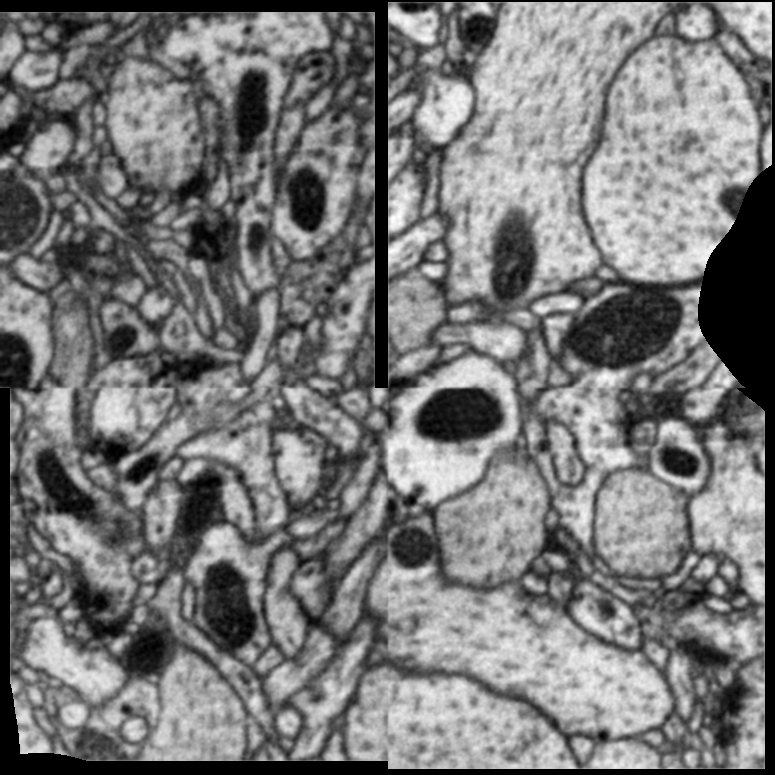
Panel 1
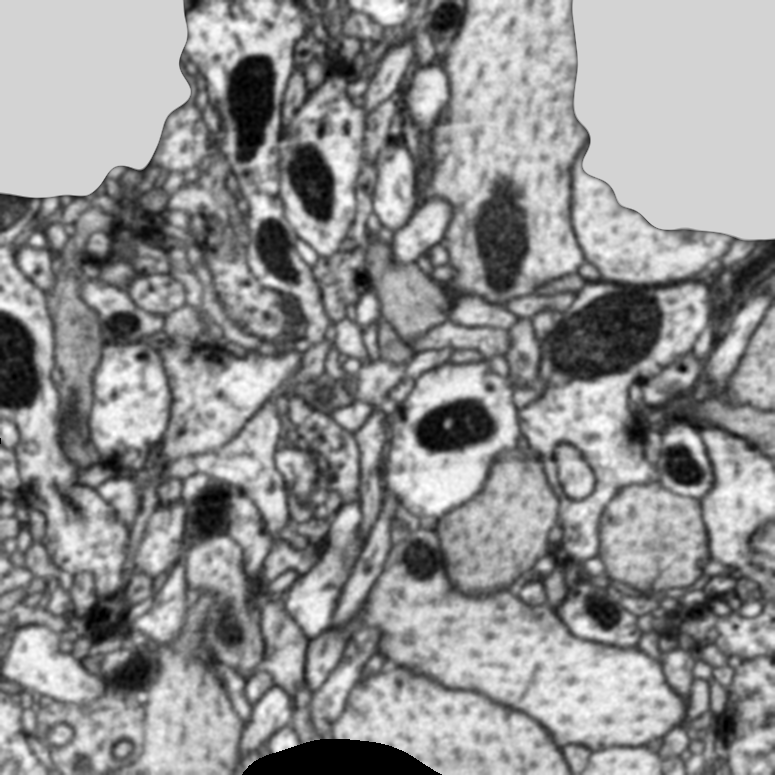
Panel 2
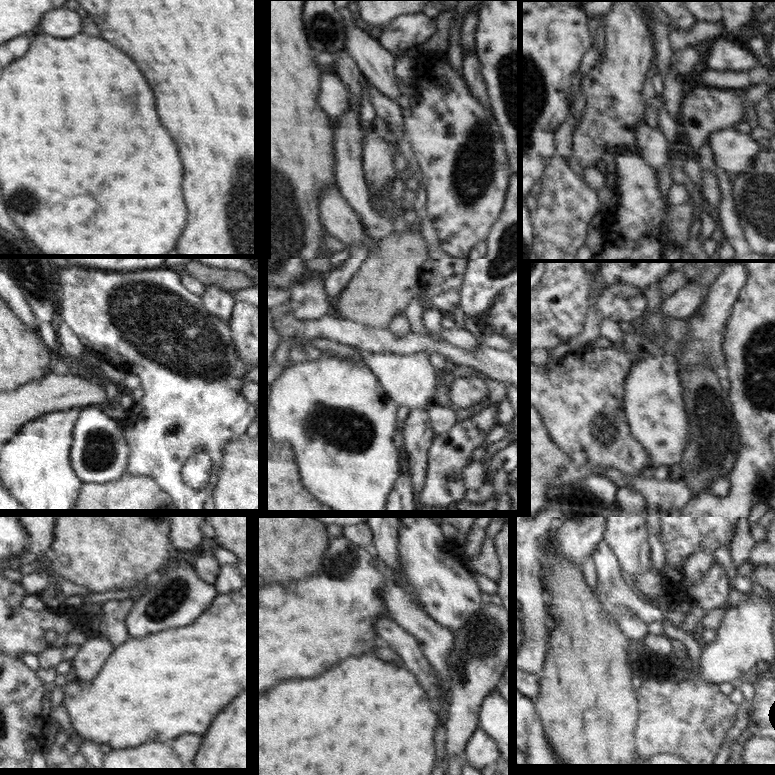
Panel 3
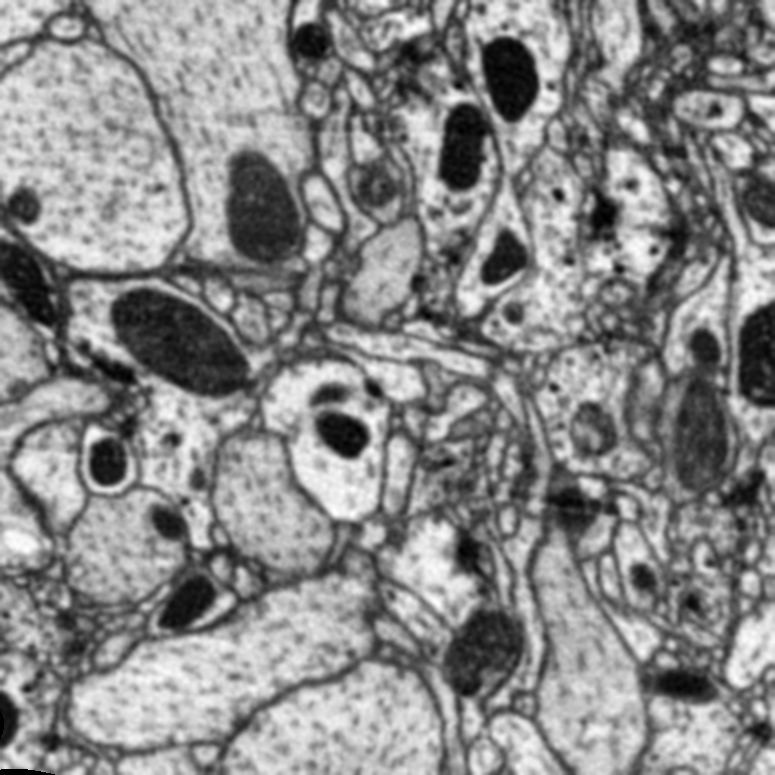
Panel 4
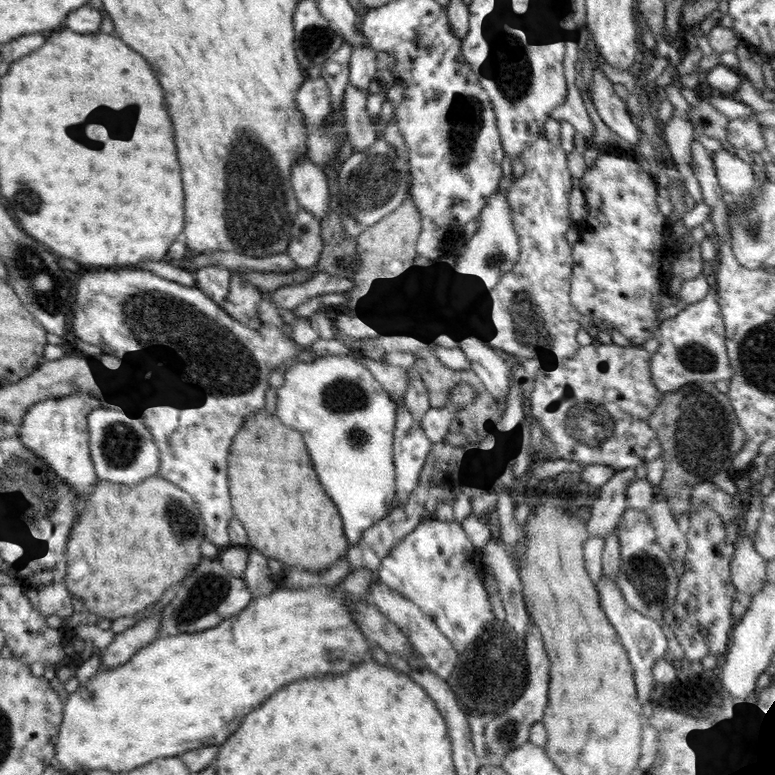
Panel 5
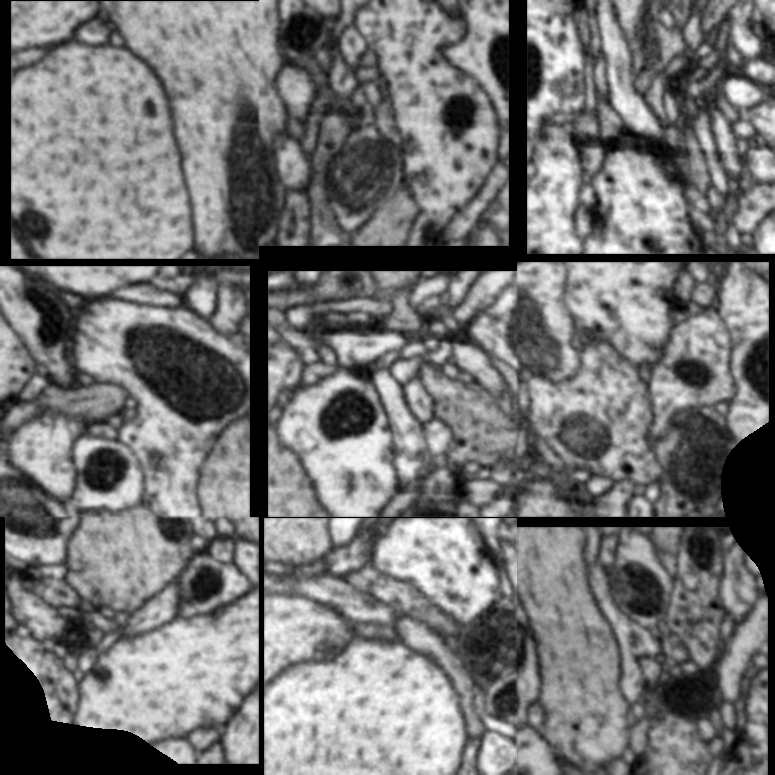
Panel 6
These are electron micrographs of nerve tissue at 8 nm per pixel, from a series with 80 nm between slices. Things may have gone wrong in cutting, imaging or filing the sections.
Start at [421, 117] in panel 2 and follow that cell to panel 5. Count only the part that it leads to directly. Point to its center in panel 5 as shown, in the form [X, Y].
[314, 97]

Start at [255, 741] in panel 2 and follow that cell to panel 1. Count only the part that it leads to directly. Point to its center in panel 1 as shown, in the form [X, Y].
[279, 684]

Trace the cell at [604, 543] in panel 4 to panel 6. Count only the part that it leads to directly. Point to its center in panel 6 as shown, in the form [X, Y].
[611, 511]

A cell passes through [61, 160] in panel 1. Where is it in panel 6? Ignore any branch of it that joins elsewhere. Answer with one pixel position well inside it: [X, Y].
[761, 162]

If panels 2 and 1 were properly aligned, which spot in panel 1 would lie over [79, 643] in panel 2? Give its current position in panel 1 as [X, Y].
[84, 627]

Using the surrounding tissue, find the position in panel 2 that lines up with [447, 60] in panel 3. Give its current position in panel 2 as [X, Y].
[324, 57]

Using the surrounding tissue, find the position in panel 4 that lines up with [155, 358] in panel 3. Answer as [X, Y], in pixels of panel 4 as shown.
[155, 364]

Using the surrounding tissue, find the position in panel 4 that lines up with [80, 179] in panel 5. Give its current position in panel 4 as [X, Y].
[73, 187]

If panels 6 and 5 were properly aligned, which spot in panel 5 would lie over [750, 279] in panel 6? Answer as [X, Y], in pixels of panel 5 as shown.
[746, 277]

